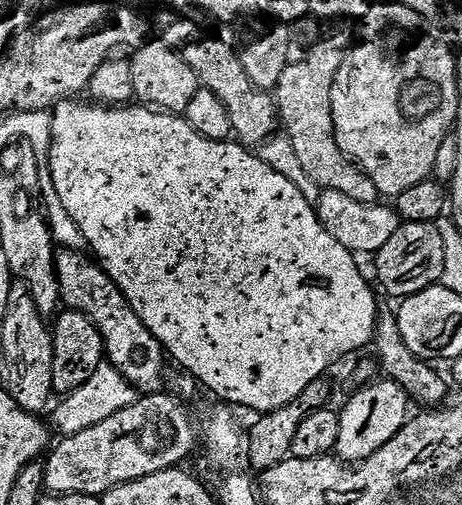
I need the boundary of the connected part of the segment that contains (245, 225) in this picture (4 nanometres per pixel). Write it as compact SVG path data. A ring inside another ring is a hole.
M76 98L66 99L64 103L58 103L51 111L53 117L53 144L49 147L47 166L49 166L49 175L53 178L52 194L59 201L63 201L63 209L67 209L71 221L75 221L75 225L79 229L79 233L83 233L88 250L95 256L99 266L109 274L111 281L115 281L115 285L123 293L123 297L127 297L127 301L131 305L131 309L135 309L139 321L143 321L143 325L147 325L149 332L160 341L161 346L165 349L166 356L172 362L174 359L191 378L198 379L211 394L218 395L225 403L238 403L241 407L250 407L251 410L257 411L256 413L264 413L274 411L291 401L295 401L299 397L299 393L303 393L303 389L307 389L307 385L311 385L311 381L322 378L326 374L325 370L328 367L335 366L344 355L353 355L356 351L361 351L364 347L368 348L372 344L373 334L377 328L379 302L377 303L376 297L373 296L373 291L369 288L369 283L365 280L364 273L357 268L358 260L352 251L343 249L343 245L339 245L339 241L335 241L335 237L331 237L331 233L327 233L327 229L323 229L323 225L317 216L316 206L309 203L307 198L303 197L296 185L292 184L287 177L283 177L282 173L275 172L274 169L271 169L269 165L260 159L257 153L254 153L240 142L226 141L220 143L195 133L195 129L191 129L189 122L182 116L162 113L144 105L104 106L93 101L86 101L87 103L77 102L81 101Z

